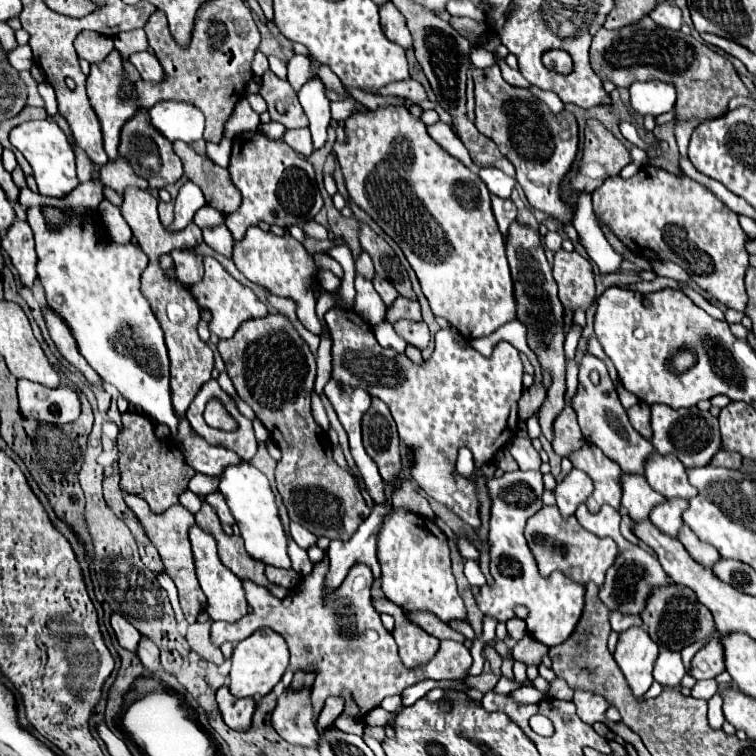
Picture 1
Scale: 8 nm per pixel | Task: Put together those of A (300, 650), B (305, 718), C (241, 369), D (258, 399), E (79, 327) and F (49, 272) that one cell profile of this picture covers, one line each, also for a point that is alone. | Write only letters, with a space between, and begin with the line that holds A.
A
B
C D
E F

